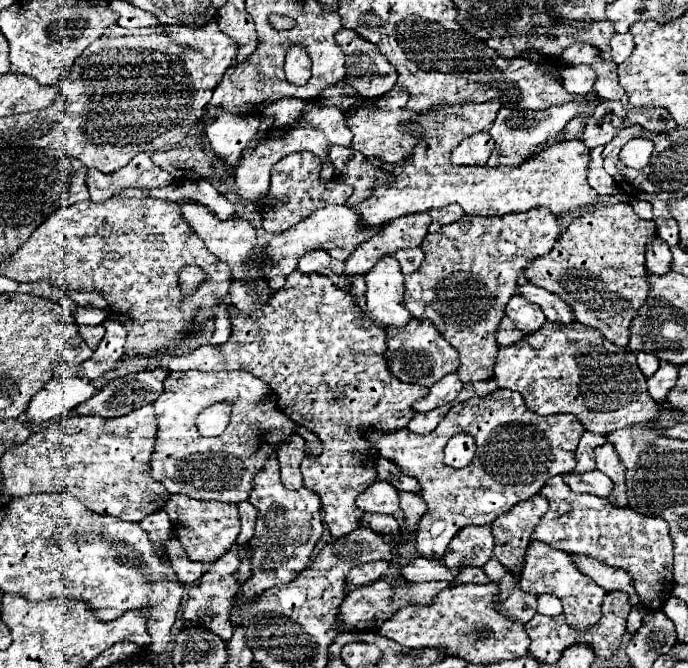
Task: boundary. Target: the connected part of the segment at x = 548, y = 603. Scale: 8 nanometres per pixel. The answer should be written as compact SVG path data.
M545 594L545 596L538 598L536 609L538 613L553 616L554 609L563 609L561 601L556 596L549 596L549 594Z

